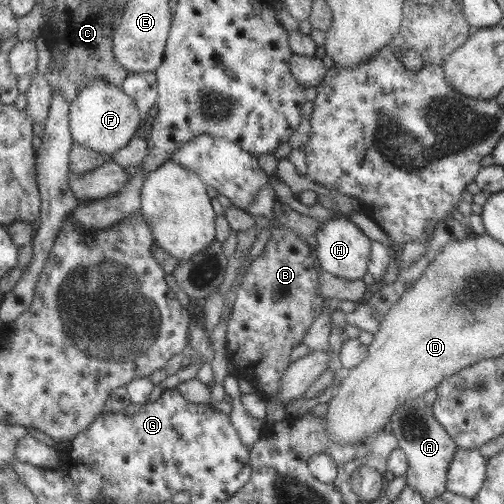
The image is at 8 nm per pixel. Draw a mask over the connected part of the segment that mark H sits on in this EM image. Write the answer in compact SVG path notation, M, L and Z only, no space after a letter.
M342 215L326 219L320 223L320 229L314 237L317 245L313 249L313 257L316 257L323 271L345 280L362 278L369 260L371 240L364 236L350 219Z

